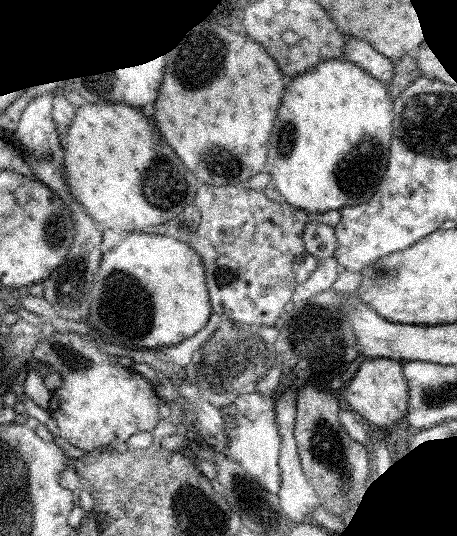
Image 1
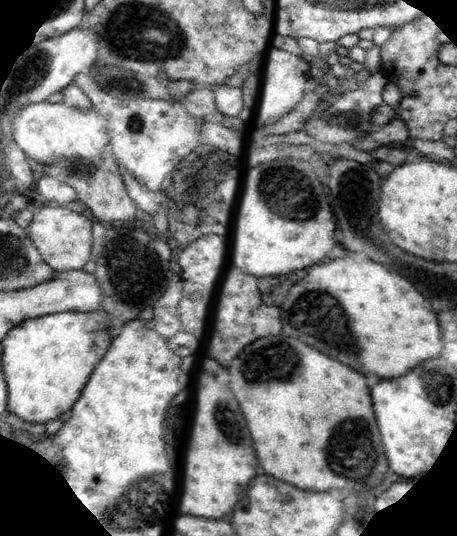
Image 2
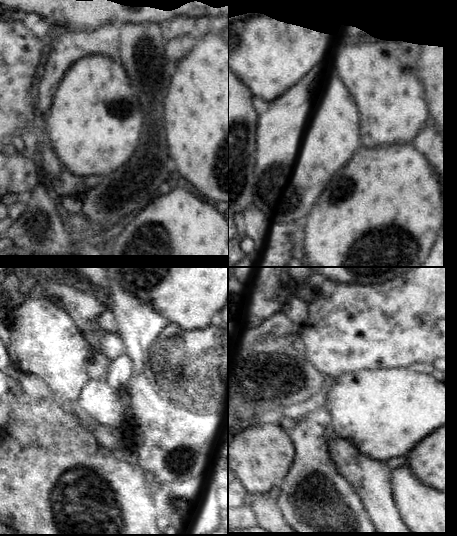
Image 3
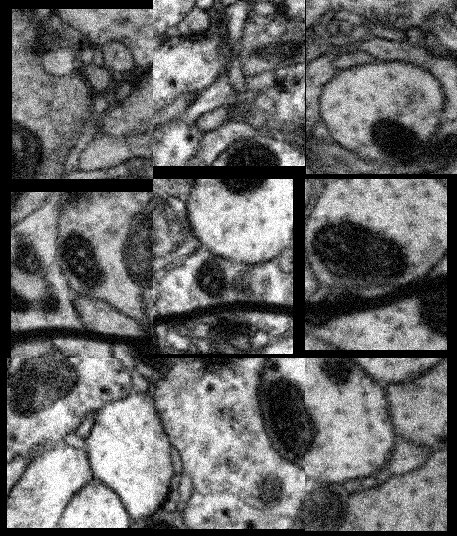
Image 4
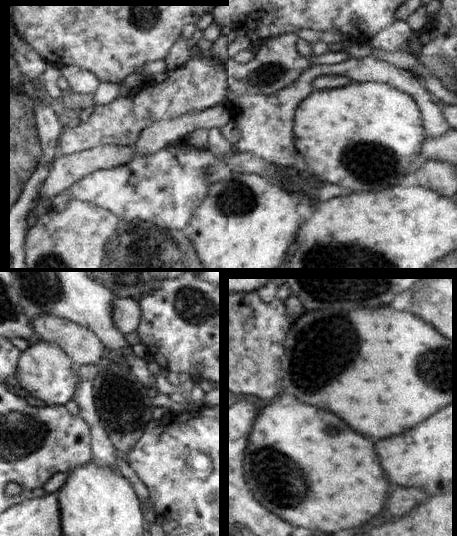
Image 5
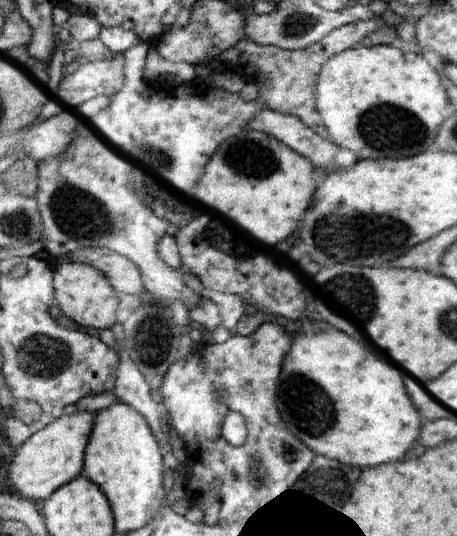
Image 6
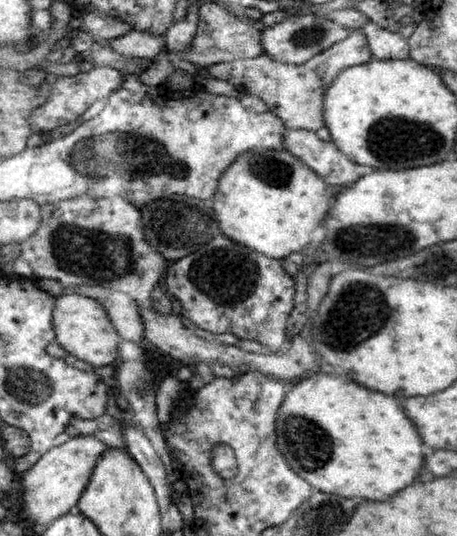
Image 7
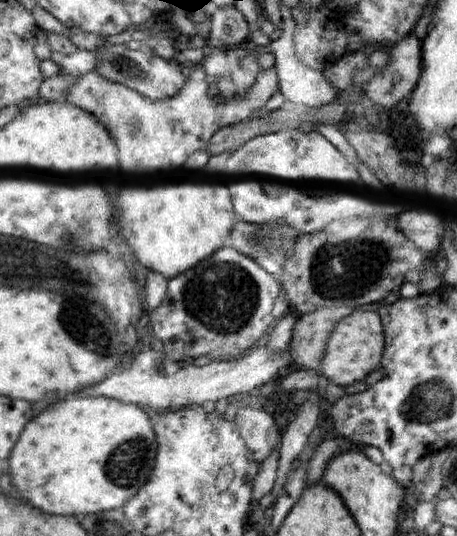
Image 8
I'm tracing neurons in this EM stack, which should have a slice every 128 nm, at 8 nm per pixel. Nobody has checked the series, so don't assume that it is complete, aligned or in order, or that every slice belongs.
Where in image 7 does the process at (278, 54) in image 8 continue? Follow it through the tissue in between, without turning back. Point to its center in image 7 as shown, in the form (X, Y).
(137, 45)

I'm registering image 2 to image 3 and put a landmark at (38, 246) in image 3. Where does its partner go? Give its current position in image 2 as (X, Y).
(344, 109)

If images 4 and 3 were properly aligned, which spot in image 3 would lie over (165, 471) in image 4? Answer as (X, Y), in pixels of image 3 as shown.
(423, 380)

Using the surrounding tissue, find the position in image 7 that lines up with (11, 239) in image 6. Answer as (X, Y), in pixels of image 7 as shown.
(5, 273)

